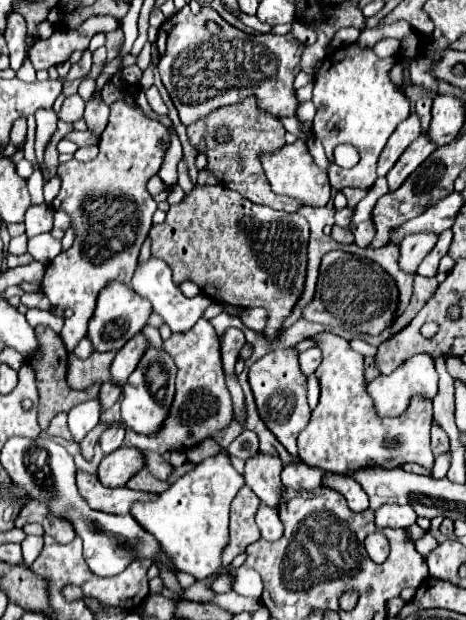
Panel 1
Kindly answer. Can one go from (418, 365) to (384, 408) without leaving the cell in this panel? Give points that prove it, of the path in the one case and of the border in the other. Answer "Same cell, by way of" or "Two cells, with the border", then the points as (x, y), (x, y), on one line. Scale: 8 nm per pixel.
Same cell, by way of (401, 387)

